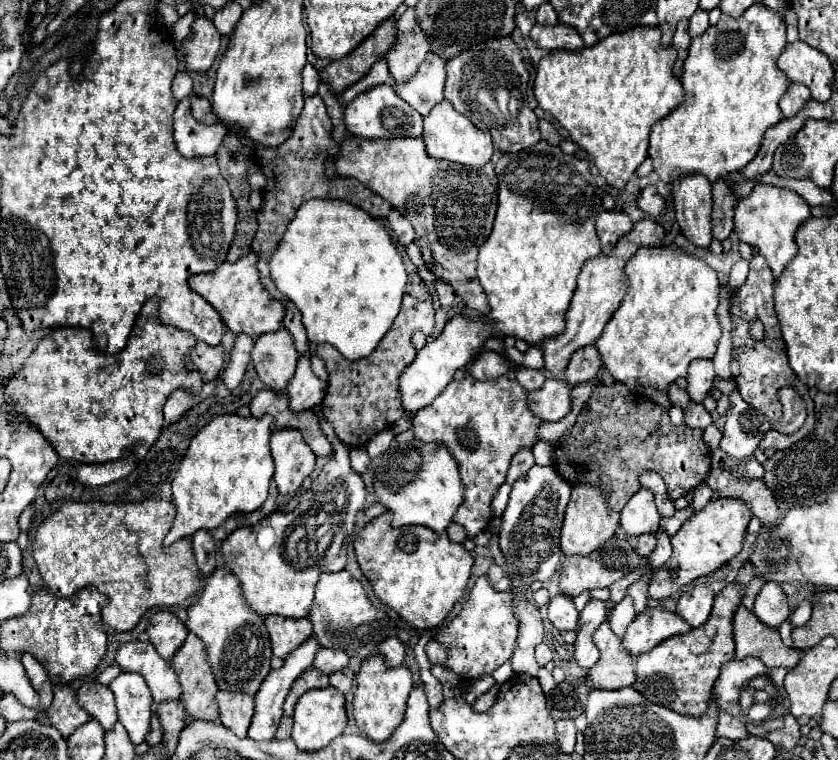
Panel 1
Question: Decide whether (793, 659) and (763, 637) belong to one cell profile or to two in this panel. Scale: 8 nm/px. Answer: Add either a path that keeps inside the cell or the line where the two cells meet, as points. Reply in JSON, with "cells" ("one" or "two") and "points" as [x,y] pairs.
{"cells":"one","points":[[778,653]]}

